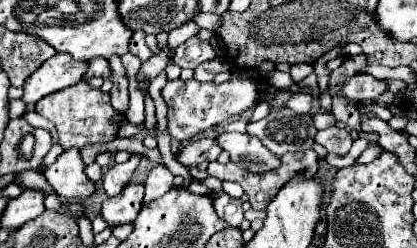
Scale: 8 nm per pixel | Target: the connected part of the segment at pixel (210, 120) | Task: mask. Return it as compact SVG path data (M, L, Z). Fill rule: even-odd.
M248 71L246 79L240 79L234 73L230 81L220 83L220 85L218 83L200 83L196 79L168 81L162 87L162 97L168 107L168 115L166 115L168 133L178 141L190 141L198 133L206 131L206 129L210 129L210 127L214 127L234 115L240 115L240 113L252 109L260 97L258 89L264 83L264 79L260 79L258 75L252 75L252 73L254 71Z

